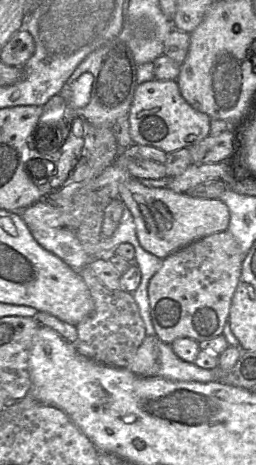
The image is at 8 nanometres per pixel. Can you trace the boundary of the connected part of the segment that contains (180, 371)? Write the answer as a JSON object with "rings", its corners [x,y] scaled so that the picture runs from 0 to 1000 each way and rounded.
{"rings":[[[621,735],[621,798],[617,809],[668,819],[723,822],[844,822],[832,796],[793,794],[758,781],[703,772],[672,753],[668,740]]]}

